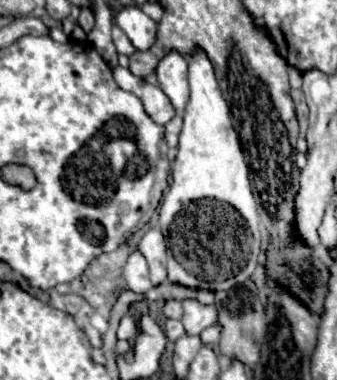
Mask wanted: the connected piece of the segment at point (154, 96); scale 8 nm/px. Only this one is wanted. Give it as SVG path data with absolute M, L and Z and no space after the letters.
M114 67L114 79L118 81L118 85L124 89L124 91L130 91L134 93L142 103L144 103L144 109L146 113L160 125L166 125L174 115L176 115L176 109L172 107L172 103L168 103L168 97L164 95L164 91L156 85L150 85L146 83L144 79L140 77L134 77L128 69L124 67Z

